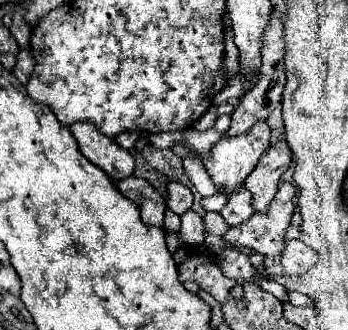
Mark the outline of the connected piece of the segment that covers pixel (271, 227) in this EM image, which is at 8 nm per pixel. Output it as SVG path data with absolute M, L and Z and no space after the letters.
M280 182L278 196L268 206L266 214L256 214L246 222L228 228L222 236L224 242L246 246L262 252L264 256L278 256L284 248L284 234L290 226L290 218L294 212L294 186L290 182Z

